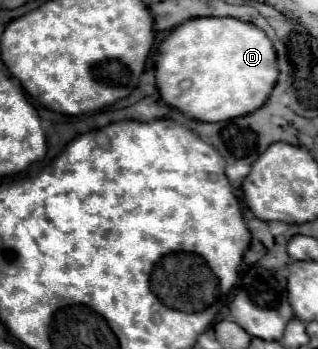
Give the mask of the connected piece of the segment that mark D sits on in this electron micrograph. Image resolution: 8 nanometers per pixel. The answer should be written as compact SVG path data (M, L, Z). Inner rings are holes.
M190 18L176 26L158 48L156 86L162 100L182 114L202 122L222 122L260 108L278 80L276 52L264 30L238 18Z

